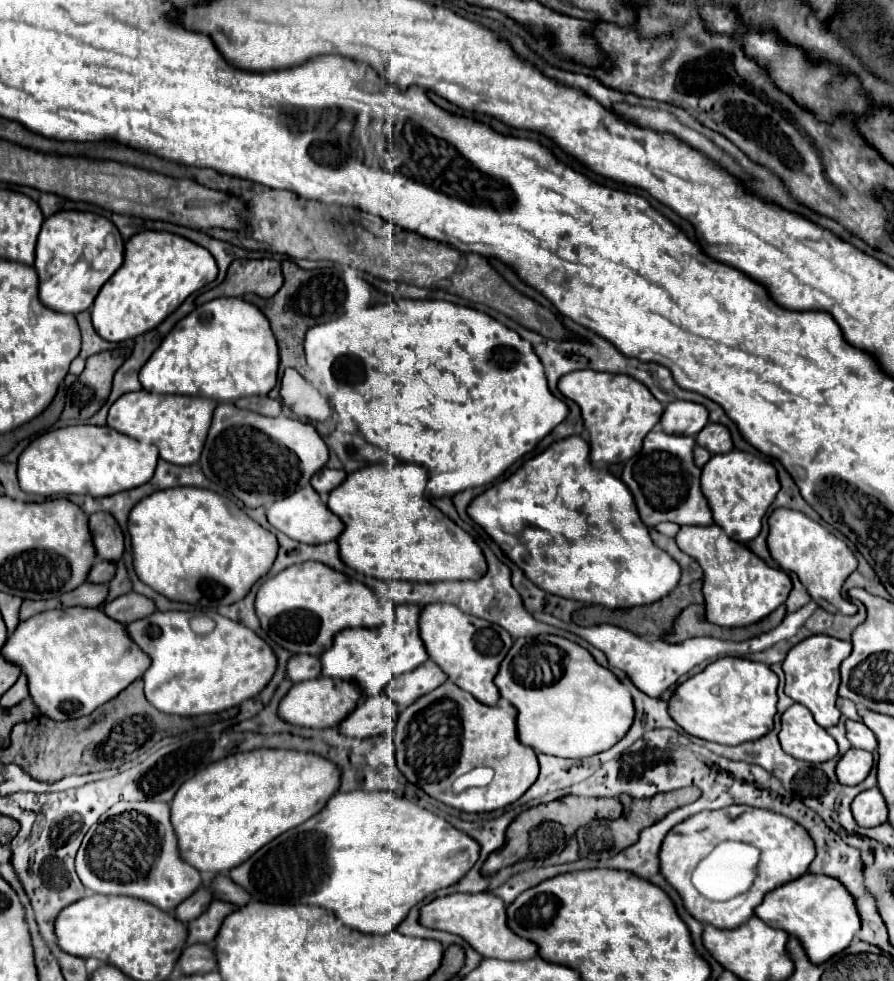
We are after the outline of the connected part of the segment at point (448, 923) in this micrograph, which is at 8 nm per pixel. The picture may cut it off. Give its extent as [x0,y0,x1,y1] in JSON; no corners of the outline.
[419,894,537,960]

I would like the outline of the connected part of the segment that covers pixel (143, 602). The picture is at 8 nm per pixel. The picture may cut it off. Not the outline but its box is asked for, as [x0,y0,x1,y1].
[103,592,155,624]

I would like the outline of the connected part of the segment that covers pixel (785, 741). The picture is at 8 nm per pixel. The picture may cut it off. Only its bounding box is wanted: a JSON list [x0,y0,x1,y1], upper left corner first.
[779,704,837,762]

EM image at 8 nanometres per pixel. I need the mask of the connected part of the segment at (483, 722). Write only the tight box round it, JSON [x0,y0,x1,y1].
[393,680,539,812]

